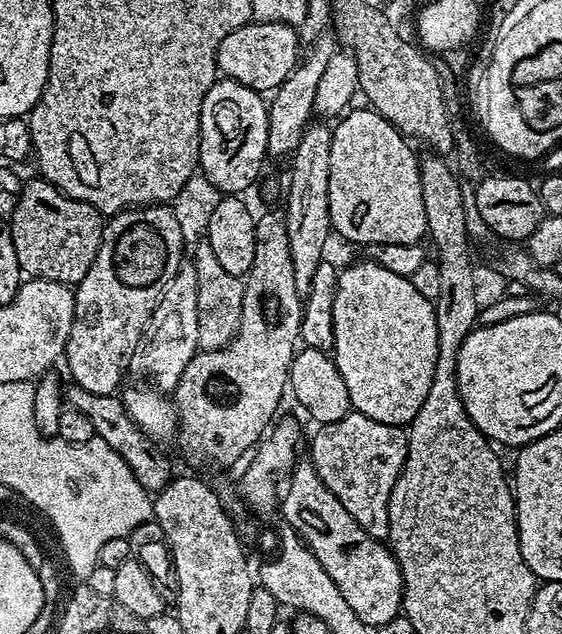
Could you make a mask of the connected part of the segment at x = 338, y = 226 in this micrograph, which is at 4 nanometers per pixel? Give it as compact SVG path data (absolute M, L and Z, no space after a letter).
M367 107L364 108L358 109L357 112L349 111L343 117L345 120L340 125L337 123L332 130L332 145L330 146L330 218L332 219L335 235L337 237L339 235L345 236L350 243L361 244L361 246L367 246L369 244L420 244L425 239L428 231L426 210L422 206L420 160L418 156L412 153L411 146L413 147L413 145L409 143L405 136L389 120L382 118L378 113L369 110Z

